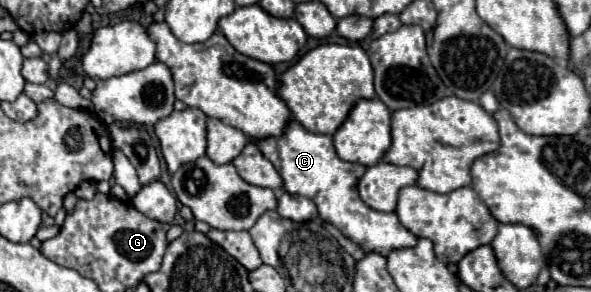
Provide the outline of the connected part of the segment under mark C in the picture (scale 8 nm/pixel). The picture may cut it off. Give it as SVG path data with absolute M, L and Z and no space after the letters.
M290 120L282 136L278 138L270 136L252 142L260 148L264 158L276 166L278 174L282 176L284 190L288 190L290 194L312 198L312 202L316 202L320 218L324 222L334 224L344 236L354 240L362 250L386 256L394 248L408 248L416 244L416 236L400 224L394 212L390 214L376 212L364 206L364 202L360 202L360 196L356 194L356 182L360 174L364 174L366 166L358 162L340 160L334 150L332 136L308 132L296 120Z

